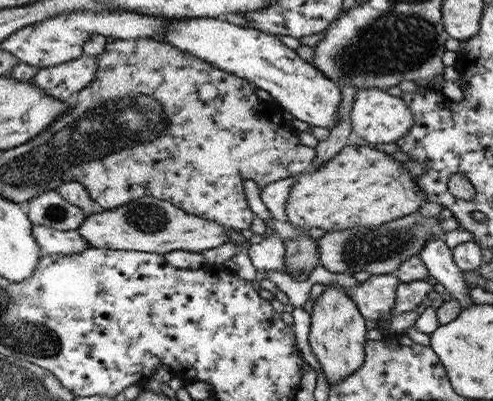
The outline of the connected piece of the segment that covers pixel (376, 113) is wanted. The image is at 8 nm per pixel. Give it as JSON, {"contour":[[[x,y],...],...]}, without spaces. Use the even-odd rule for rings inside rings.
{"contour":[[[362,89],[355,94],[352,105],[351,129],[362,136],[370,146],[397,143],[413,128],[415,115],[401,97],[390,95],[382,89]]]}

